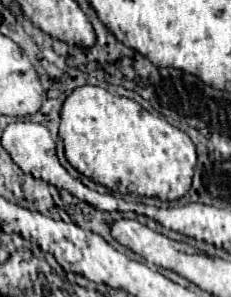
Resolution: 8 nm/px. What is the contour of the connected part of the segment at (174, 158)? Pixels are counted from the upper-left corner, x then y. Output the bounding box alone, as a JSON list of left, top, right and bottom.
[59,85,197,201]

